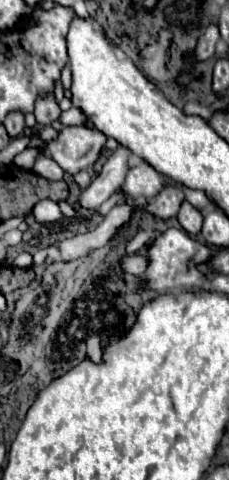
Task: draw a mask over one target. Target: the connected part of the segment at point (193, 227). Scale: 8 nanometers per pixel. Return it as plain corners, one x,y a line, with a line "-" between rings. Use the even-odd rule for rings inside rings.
186,199
186,201
180,205
180,211
178,211
178,223
180,223
190,235
196,237
196,235
202,231
204,213

